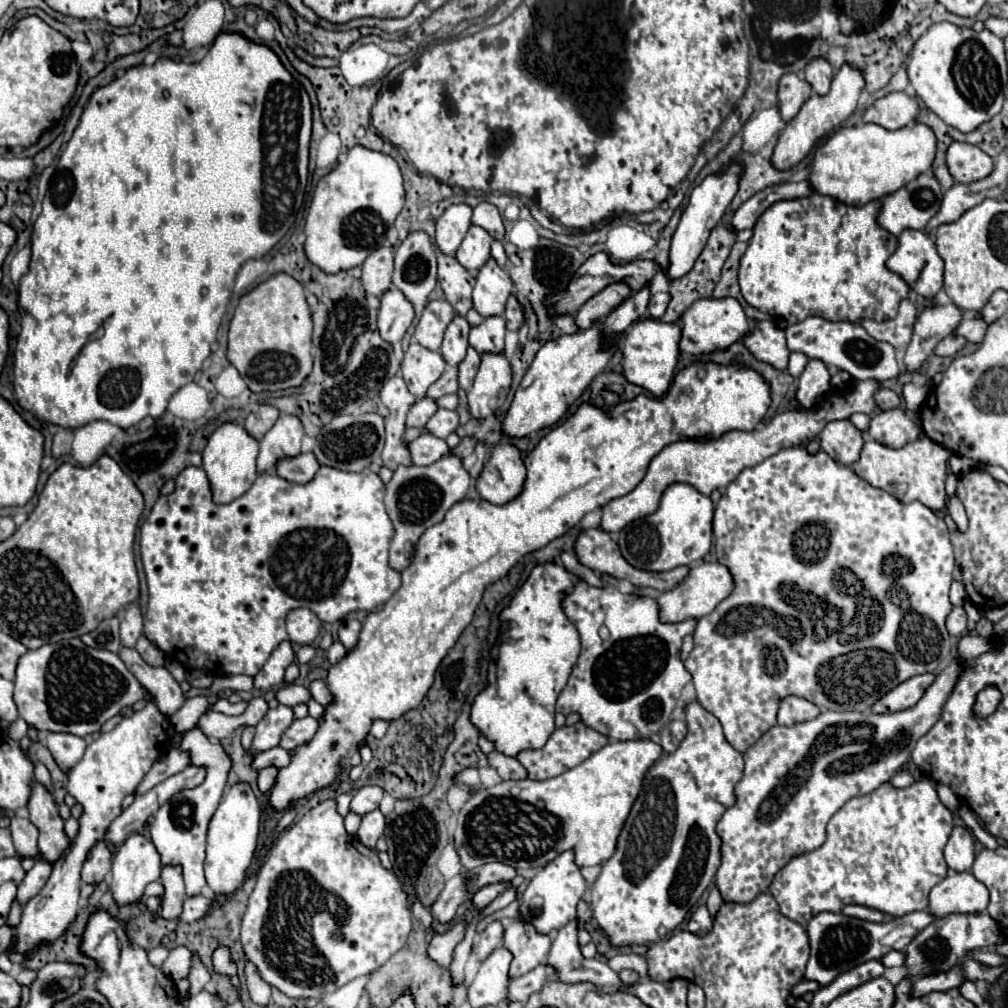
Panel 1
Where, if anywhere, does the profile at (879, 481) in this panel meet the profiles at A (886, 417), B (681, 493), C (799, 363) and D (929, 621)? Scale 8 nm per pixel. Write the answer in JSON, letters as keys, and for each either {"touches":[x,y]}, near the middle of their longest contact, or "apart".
{"A":{"touches":[892,446]},"B":"apart","C":"apart","D":{"touches":[869,482]}}

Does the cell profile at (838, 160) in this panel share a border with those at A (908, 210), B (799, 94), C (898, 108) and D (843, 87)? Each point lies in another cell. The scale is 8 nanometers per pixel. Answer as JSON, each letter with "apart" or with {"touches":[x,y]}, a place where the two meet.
{"A":{"touches":[904,184]},"B":"apart","C":{"touches":[889,129]},"D":{"touches":[825,137]}}

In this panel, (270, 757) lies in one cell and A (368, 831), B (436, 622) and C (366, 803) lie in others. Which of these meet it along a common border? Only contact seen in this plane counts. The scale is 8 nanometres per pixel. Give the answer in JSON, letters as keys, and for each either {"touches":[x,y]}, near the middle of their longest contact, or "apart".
{"A":"apart","B":{"touches":[286,764]},"C":"apart"}

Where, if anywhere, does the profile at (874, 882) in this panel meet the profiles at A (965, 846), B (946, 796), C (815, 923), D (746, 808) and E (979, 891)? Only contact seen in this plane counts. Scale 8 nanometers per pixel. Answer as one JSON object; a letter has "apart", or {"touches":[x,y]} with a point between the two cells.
{"A":{"touches":[943,849]},"B":{"touches":[942,802]},"C":{"touches":[820,912]},"D":{"touches":[826,833]},"E":{"touches":[934,886]}}

